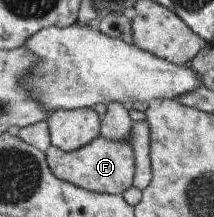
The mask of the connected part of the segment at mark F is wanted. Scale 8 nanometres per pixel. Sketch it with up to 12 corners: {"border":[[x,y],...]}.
{"border":[[100,136],[73,152],[53,146],[61,180],[101,194],[132,187],[135,154],[127,141]]}

